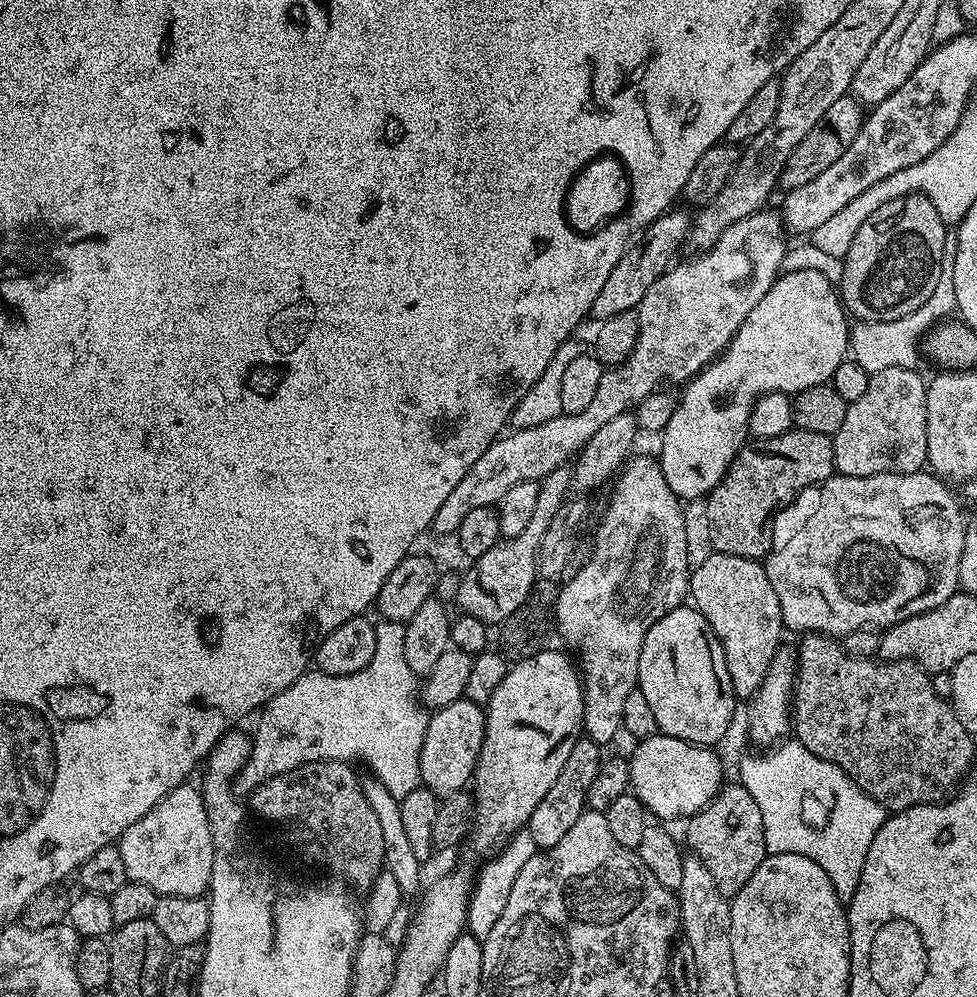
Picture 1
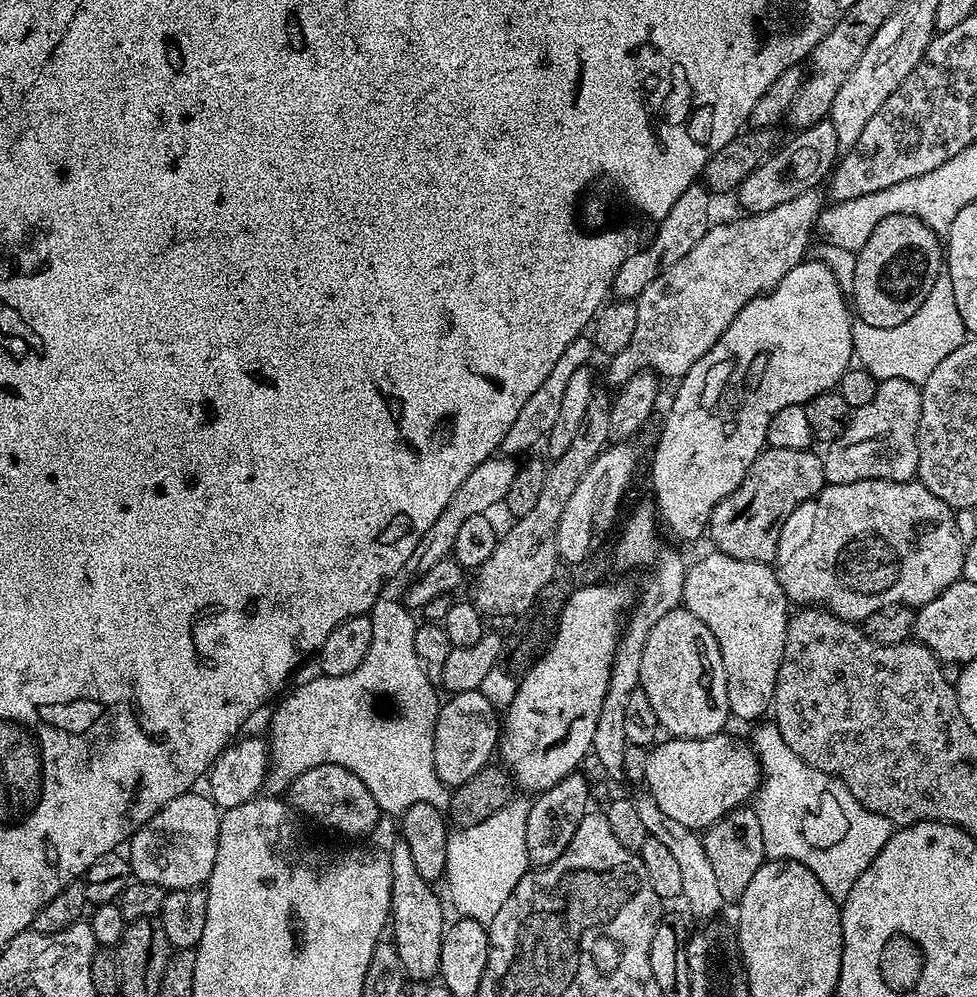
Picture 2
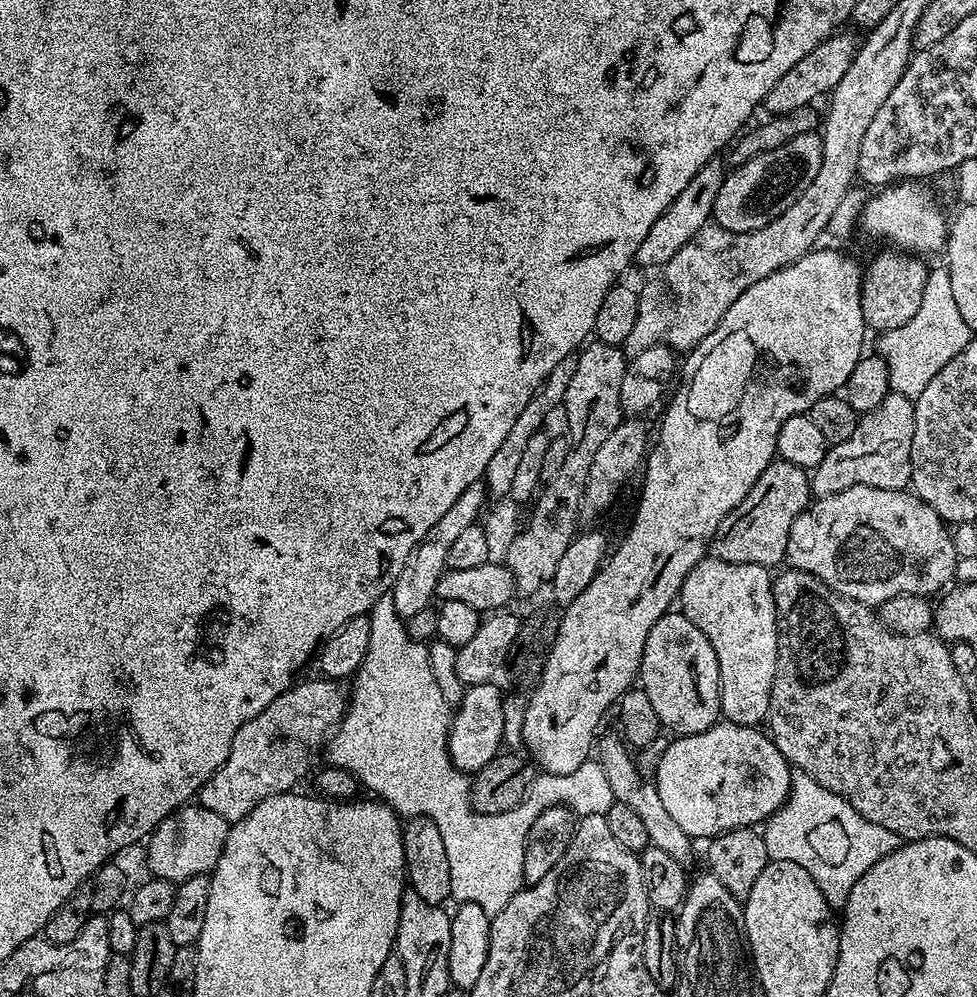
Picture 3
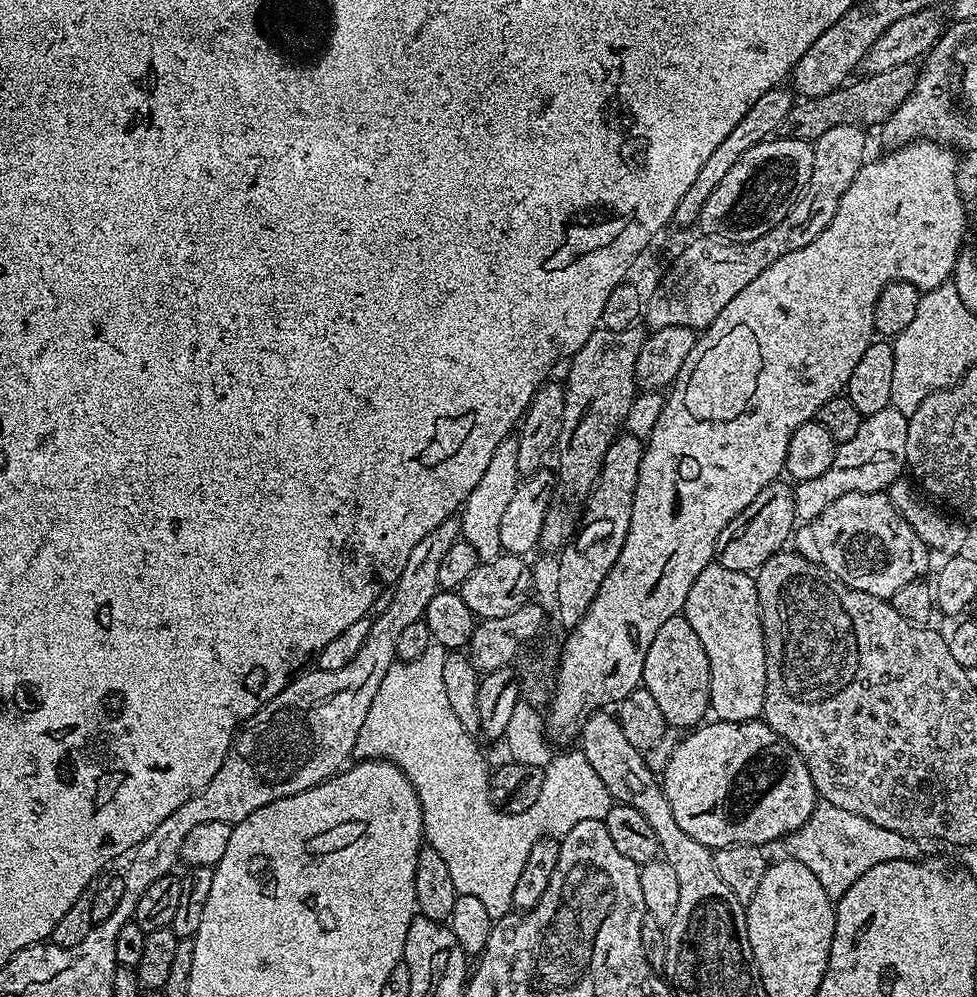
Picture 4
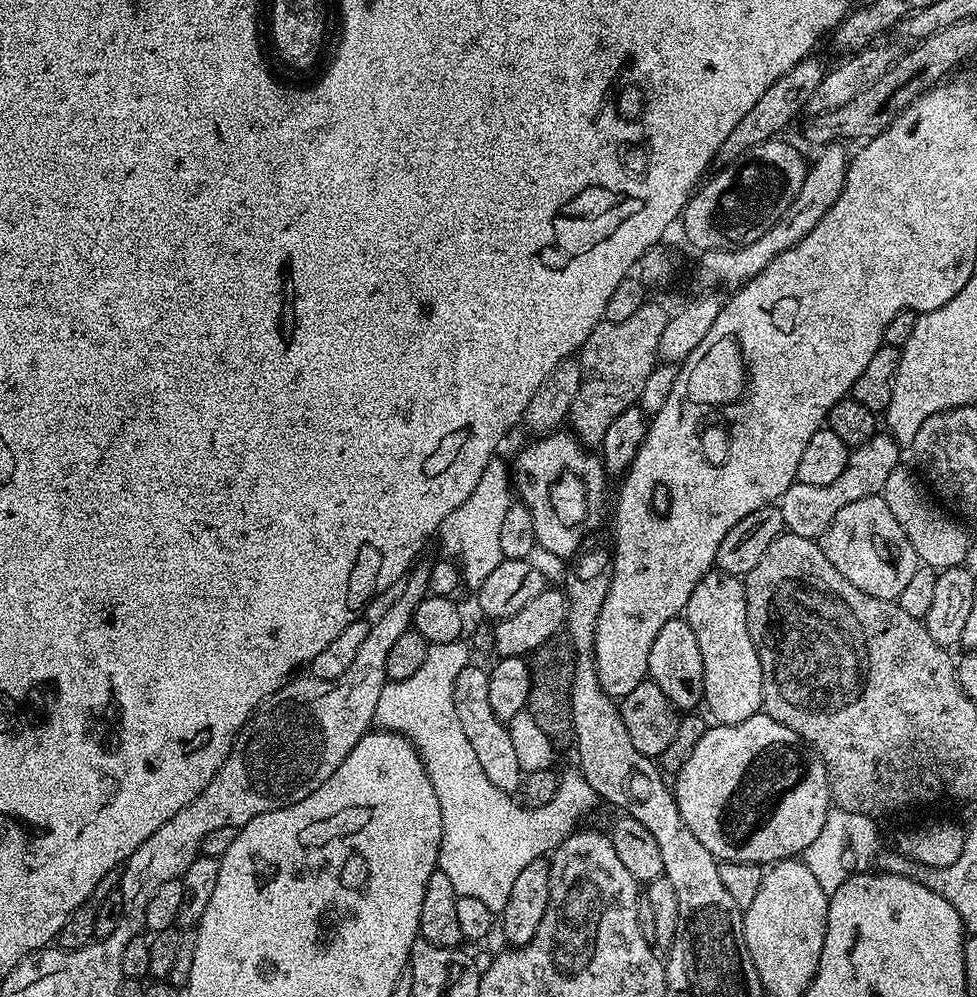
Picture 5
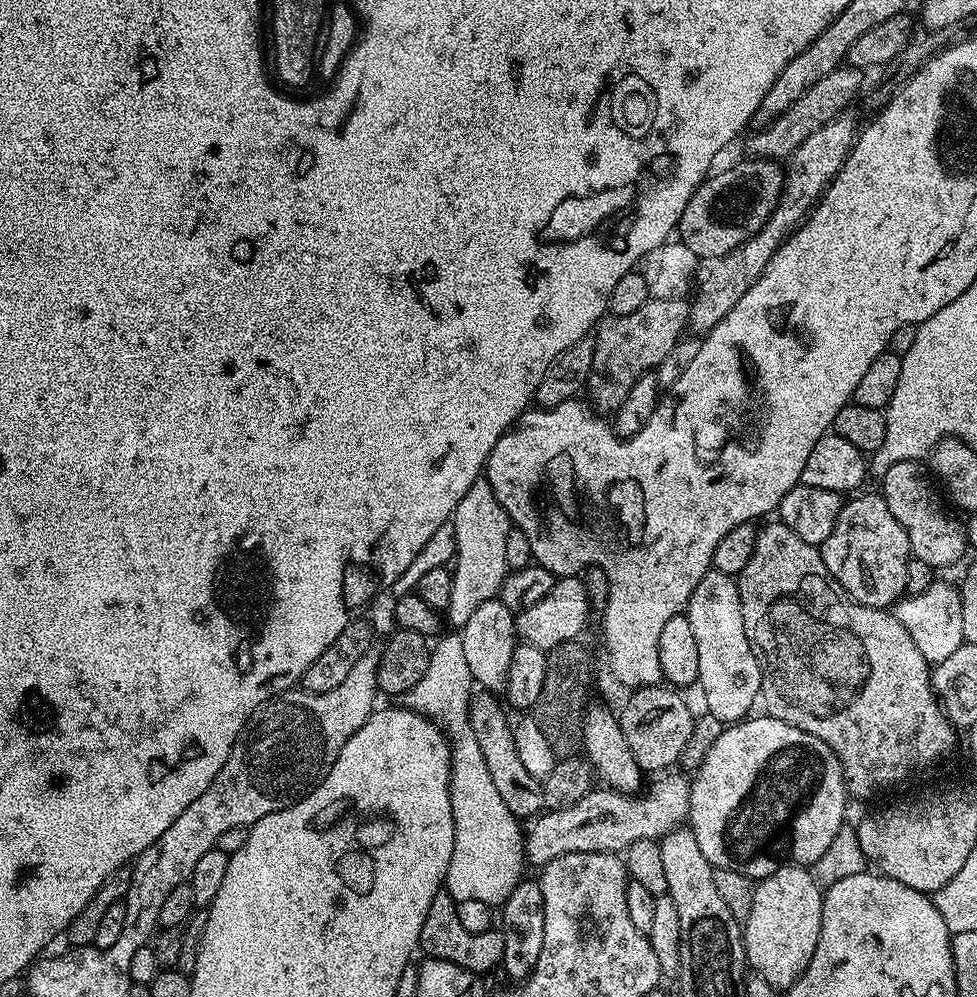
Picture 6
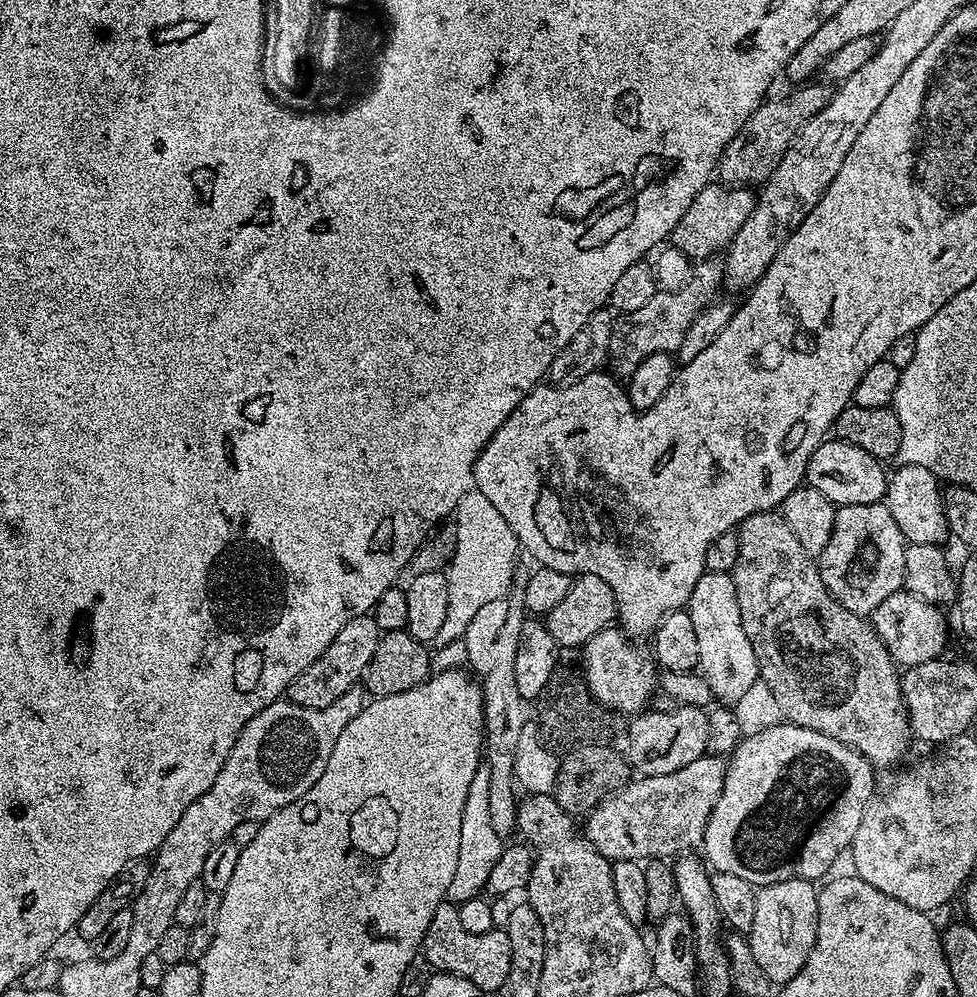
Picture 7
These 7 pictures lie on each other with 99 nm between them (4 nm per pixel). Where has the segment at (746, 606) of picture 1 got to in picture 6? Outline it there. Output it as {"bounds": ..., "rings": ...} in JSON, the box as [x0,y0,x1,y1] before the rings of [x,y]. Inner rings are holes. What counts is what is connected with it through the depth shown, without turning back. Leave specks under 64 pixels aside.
{"bounds":[686,570,760,726],"rings":[[[715,570],[707,572],[690,594],[686,615],[698,646],[698,689],[704,695],[703,707],[731,726],[745,719],[755,704],[757,707],[760,694],[760,663],[746,638],[746,626],[742,626],[736,580]]]}

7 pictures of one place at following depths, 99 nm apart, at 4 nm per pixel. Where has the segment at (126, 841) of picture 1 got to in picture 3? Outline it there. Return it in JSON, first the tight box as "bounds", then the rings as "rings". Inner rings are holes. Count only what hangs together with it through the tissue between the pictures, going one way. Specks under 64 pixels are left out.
{"bounds":[147,802,229,882],"rings":[[[189,802],[183,808],[169,814],[164,821],[147,837],[148,868],[158,880],[179,882],[195,876],[208,876],[216,869],[218,858],[226,846],[229,821],[214,810],[206,810],[199,802]]]}

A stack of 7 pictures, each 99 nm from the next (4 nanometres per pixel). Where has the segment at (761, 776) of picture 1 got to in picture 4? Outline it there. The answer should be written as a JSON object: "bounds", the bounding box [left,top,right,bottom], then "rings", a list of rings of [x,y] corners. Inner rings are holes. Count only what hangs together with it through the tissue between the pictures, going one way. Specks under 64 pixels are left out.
{"bounds":[787,802,922,902],"rings":[[[823,802],[817,803],[810,818],[798,831],[787,836],[787,844],[787,855],[812,871],[833,902],[840,900],[842,894],[846,894],[846,890],[866,874],[866,870],[882,862],[919,860],[922,856],[921,841],[894,834],[894,830],[882,830],[882,826],[874,826],[870,818],[862,818],[850,810]]]}

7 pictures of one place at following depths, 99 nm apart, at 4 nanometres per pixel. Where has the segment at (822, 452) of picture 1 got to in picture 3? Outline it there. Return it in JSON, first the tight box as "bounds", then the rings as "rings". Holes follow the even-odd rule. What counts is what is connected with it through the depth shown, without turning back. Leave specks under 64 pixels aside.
{"bounds":[710,459,813,570],"rings":[[[775,459],[754,482],[750,494],[722,518],[722,526],[714,534],[710,545],[711,555],[717,556],[719,560],[726,562],[738,562],[739,564],[757,564],[769,570],[775,569],[775,564],[784,564],[788,555],[788,539],[790,538],[790,526],[794,526],[794,518],[802,514],[813,499],[812,481],[810,479],[809,469],[802,466],[794,466],[794,462],[786,462],[782,459]]]}

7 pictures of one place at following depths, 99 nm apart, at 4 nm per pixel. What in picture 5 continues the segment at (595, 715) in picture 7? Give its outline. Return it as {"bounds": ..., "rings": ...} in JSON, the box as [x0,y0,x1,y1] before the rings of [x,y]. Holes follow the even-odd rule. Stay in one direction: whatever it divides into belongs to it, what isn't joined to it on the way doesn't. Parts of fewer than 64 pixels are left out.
{"bounds":[526,635,576,742],"rings":[[[554,635],[533,650],[527,661],[530,670],[530,694],[526,711],[533,716],[539,729],[553,742],[569,739],[572,731],[572,683],[576,669],[571,642],[567,635]]]}

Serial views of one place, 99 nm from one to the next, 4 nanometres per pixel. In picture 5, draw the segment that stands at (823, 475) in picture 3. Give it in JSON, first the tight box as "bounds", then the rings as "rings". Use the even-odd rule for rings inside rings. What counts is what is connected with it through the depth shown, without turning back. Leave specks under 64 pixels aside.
{"bounds":[778,434,902,540],"rings":[[[877,434],[865,444],[859,444],[857,448],[849,451],[846,470],[842,470],[842,474],[838,474],[838,478],[830,482],[830,486],[791,484],[786,494],[782,494],[778,501],[785,529],[811,540],[823,537],[830,522],[834,522],[834,514],[838,514],[842,506],[858,502],[858,498],[881,495],[886,486],[886,478],[890,477],[890,472],[901,463],[900,452],[902,452],[901,445],[897,444],[891,434]]]}

